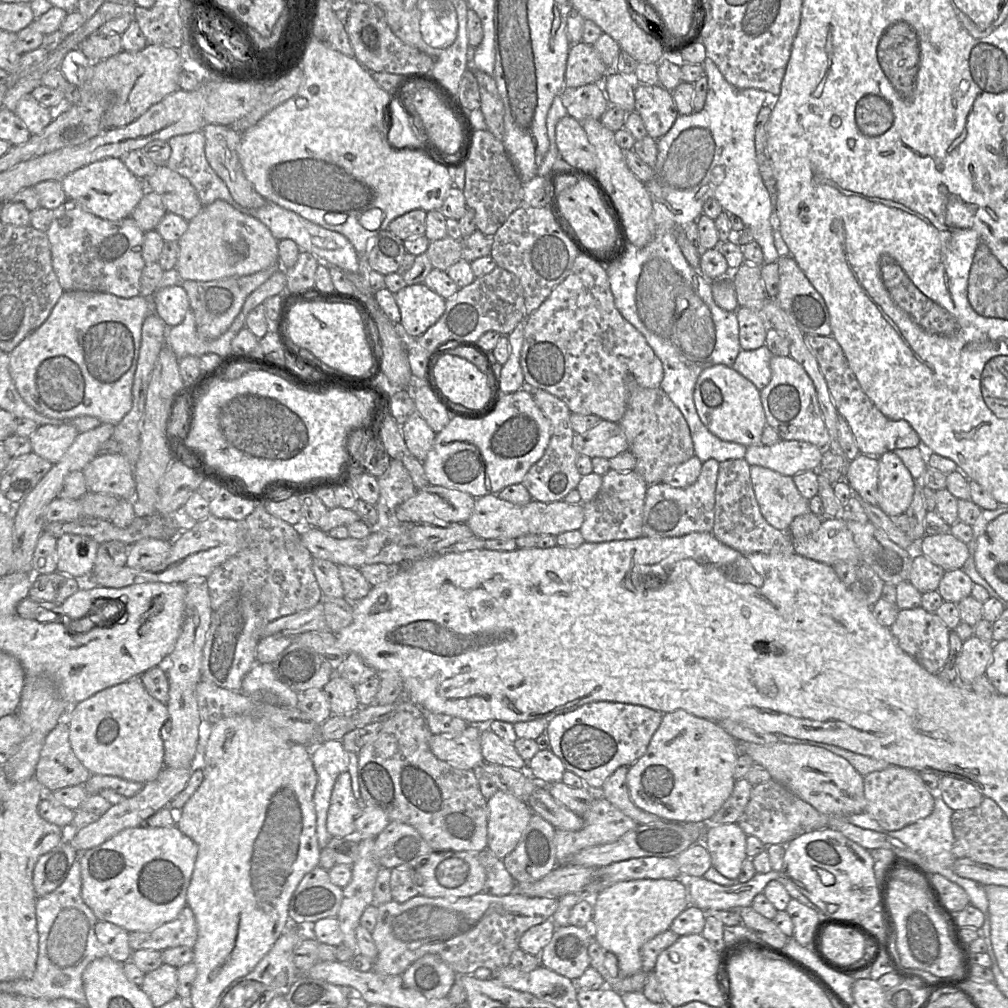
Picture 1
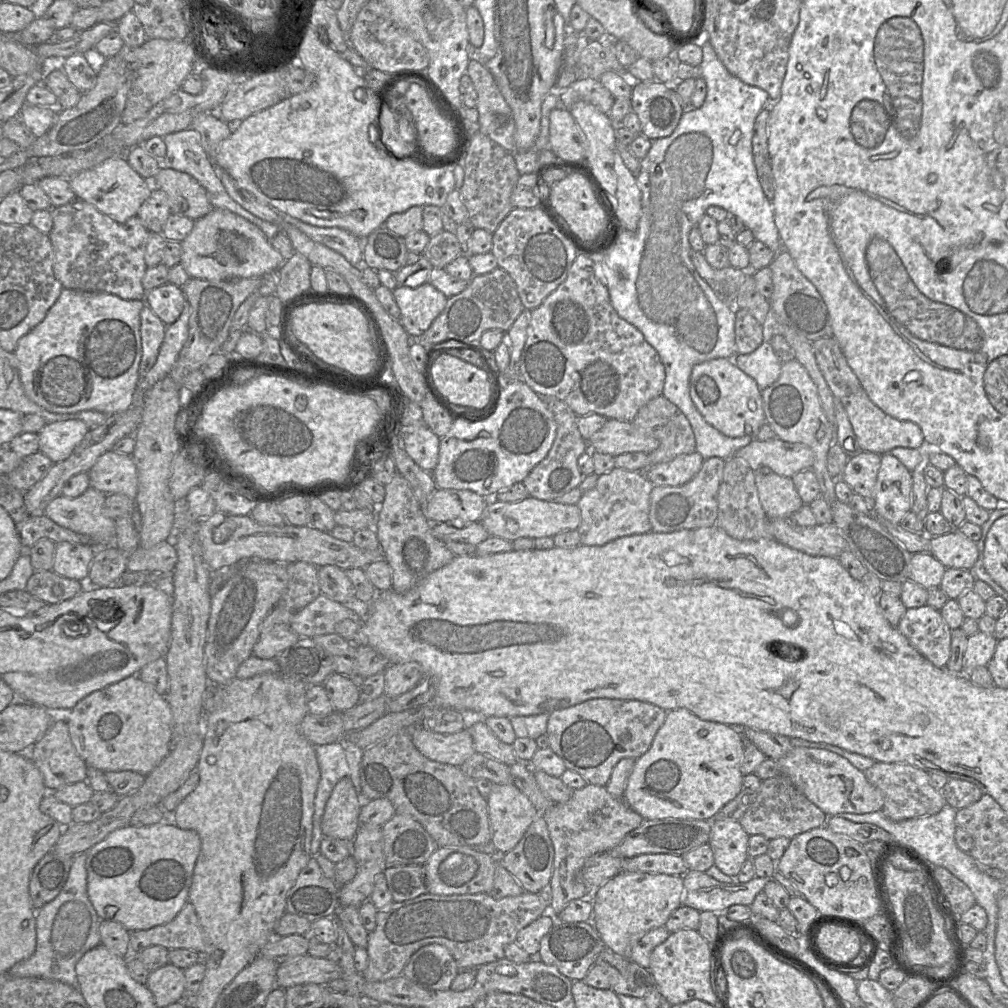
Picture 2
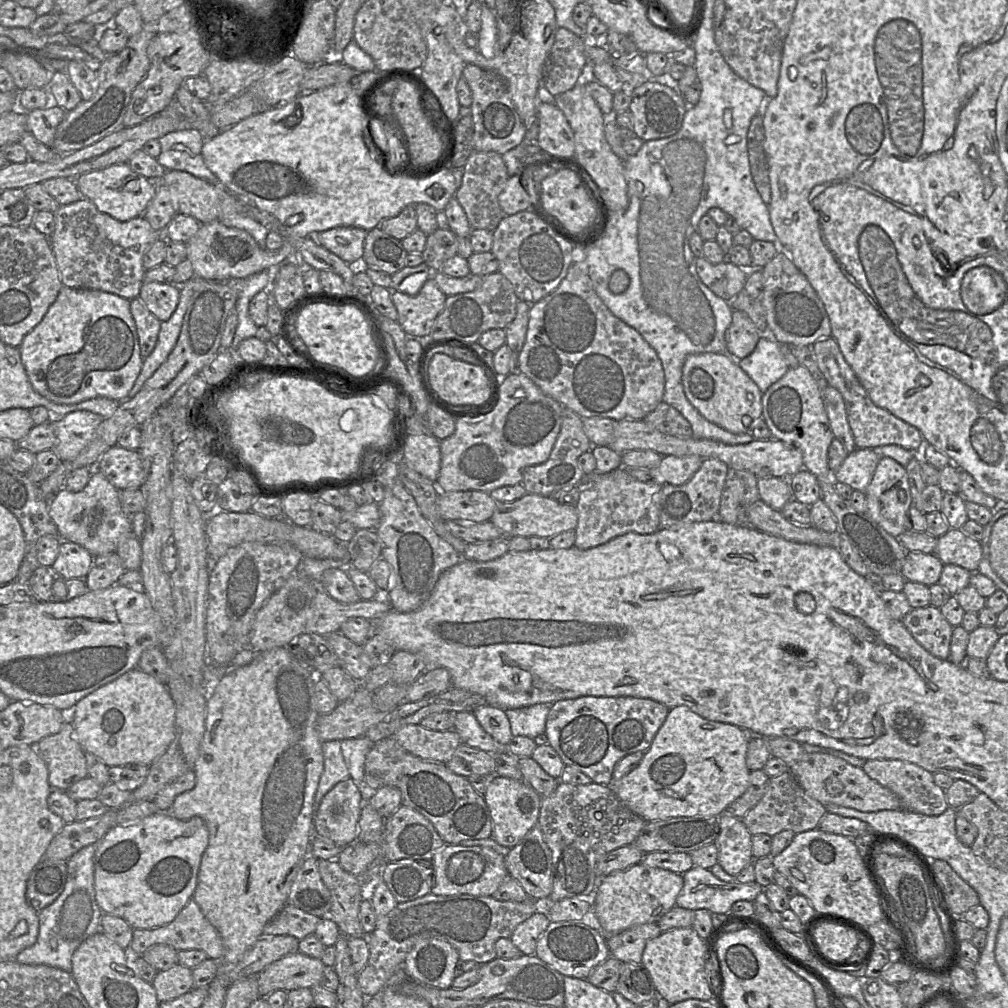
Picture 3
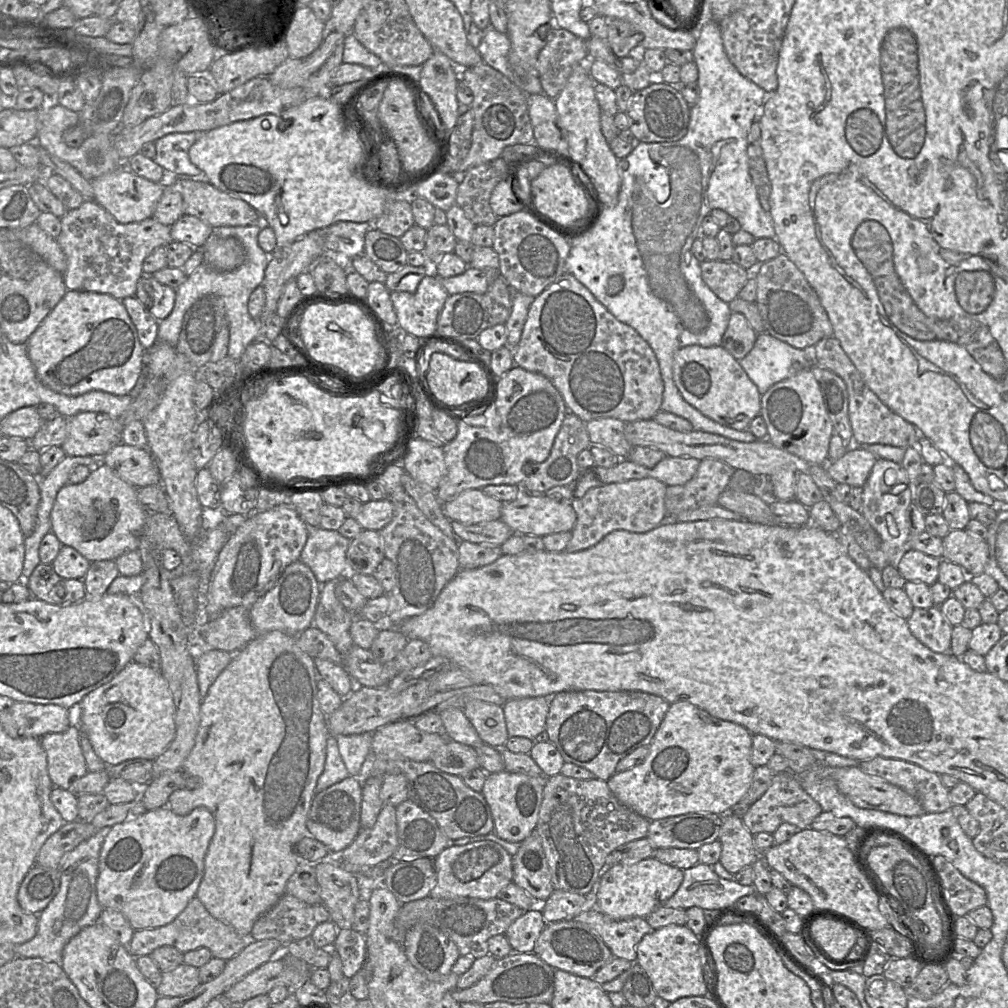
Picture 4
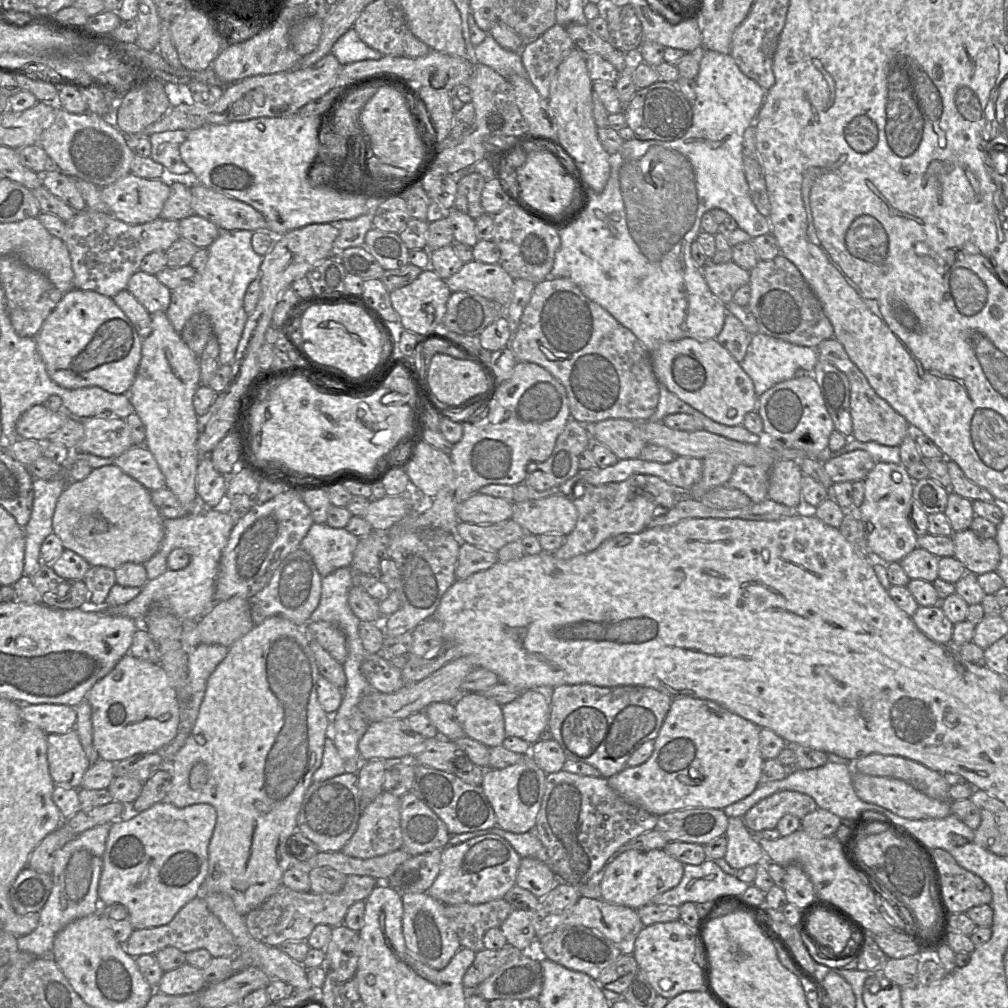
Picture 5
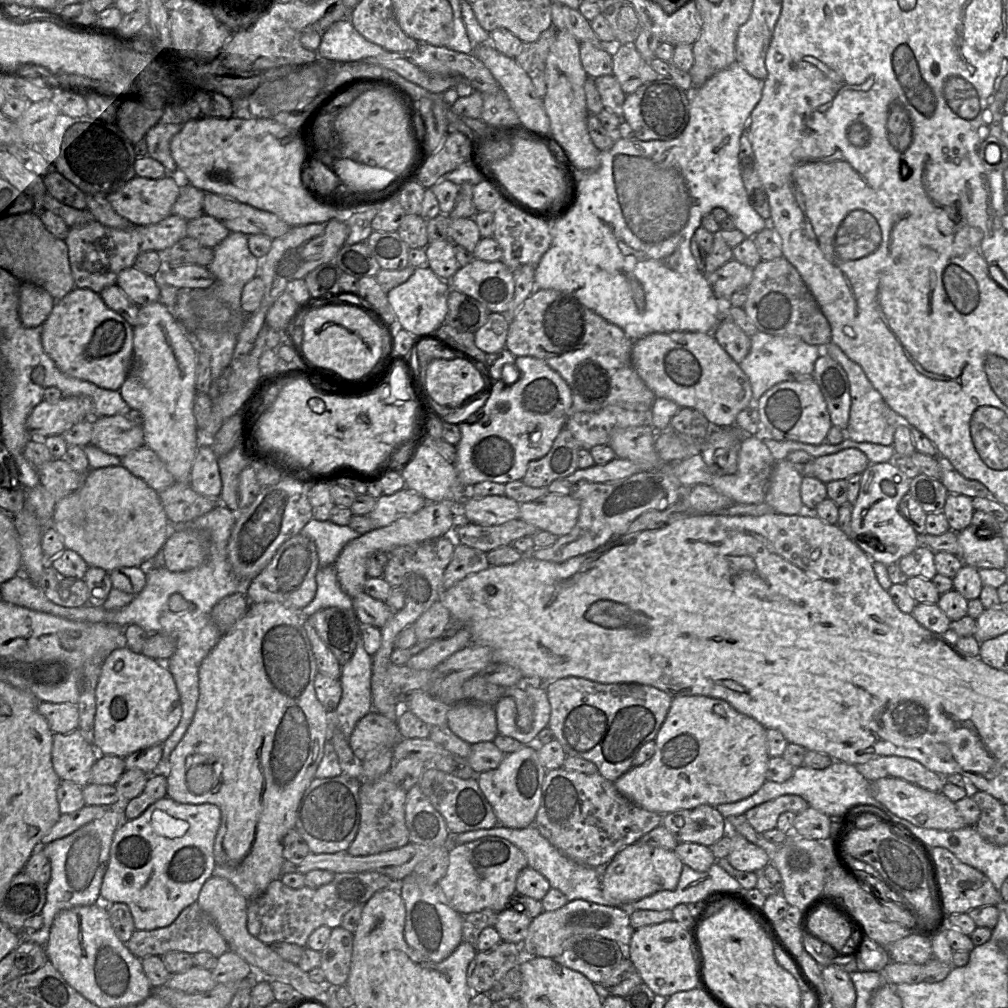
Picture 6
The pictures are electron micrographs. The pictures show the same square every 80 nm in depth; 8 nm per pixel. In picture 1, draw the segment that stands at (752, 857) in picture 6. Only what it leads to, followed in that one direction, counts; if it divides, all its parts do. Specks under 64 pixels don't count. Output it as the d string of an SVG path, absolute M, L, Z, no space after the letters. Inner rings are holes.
M738 823L709 824L701 842L710 852L712 866L729 879L737 879L747 859L747 834Z

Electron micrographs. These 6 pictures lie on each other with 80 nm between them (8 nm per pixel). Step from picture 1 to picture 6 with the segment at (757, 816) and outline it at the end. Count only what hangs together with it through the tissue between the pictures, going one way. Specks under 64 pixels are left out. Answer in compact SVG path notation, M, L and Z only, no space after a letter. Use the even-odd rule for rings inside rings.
M785 794L749 809L744 815L757 832L764 833L777 827L782 813L792 811L799 814L808 807L809 803L801 796Z

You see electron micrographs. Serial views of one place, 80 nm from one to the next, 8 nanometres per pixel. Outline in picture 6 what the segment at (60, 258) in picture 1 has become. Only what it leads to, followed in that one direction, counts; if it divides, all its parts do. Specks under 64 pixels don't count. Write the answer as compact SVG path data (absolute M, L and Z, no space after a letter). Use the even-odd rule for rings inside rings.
M171 214L162 221L150 225L130 225L126 229L105 226L94 220L79 227L72 227L66 237L70 268L75 288L86 288L100 293L104 288L116 285L117 276L125 268L133 267L135 259L143 252L165 252L187 236L188 220Z

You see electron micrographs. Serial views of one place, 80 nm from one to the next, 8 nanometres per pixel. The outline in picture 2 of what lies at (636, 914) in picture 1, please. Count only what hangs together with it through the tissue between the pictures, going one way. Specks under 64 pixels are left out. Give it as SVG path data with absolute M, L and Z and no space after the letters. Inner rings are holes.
M620 872L598 889L593 900L592 922L604 945L629 959L633 944L646 932L665 926L672 912L683 905L684 893L681 875Z

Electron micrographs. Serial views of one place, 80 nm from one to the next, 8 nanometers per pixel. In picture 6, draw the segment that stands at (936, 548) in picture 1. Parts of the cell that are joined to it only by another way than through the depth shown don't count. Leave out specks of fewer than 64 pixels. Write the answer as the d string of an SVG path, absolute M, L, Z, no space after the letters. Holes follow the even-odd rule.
M970 525L957 532L959 551L957 556L964 565L976 569L1003 569L1007 563L1007 550L1000 535L983 539L977 536L977 528Z

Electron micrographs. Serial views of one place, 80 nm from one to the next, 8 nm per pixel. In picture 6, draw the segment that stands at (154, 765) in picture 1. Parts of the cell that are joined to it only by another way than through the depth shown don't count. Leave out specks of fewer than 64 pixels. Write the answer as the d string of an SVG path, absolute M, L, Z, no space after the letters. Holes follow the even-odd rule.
M128 647L112 651L105 659L95 696L93 745L99 755L126 758L141 749L163 744L182 715L179 692L166 665Z

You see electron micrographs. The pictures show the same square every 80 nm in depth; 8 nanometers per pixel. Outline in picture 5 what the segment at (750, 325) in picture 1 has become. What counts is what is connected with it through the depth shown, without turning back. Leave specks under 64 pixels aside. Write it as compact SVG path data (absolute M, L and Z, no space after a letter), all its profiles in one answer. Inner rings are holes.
M727 313L724 326L716 340L740 363L746 356L752 335L735 316Z

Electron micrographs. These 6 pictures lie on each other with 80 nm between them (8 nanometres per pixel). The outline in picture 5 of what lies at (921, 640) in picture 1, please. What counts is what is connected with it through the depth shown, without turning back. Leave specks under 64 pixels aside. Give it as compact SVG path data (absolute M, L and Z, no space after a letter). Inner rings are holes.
M919 605L911 618L918 629L931 640L939 644L952 642L954 624L946 617L939 605Z

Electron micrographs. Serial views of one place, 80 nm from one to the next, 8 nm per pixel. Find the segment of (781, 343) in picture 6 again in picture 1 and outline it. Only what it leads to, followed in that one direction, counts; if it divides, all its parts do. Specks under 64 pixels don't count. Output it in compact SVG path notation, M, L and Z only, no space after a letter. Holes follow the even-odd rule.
M766 345L756 350L741 350L732 367L761 391L772 377L770 368L772 356Z

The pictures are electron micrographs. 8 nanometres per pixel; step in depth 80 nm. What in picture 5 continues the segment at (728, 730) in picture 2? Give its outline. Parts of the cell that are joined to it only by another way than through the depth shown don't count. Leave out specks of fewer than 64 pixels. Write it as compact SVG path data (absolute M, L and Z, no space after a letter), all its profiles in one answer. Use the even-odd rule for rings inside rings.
M675 697L672 699L670 709L664 719L658 736L655 739L654 751L651 757L639 766L626 767L623 771L608 778L608 784L623 799L656 816L661 816L669 812L685 808L724 809L730 804L736 803L750 795L760 784L762 767L765 762L760 749L761 729L762 728L755 723L731 712L716 701L695 697Z

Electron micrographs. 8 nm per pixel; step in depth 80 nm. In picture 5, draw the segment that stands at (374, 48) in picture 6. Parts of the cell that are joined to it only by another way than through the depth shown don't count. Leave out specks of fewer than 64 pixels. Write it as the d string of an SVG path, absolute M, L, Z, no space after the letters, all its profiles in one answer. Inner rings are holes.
M353 27L335 42L330 53L342 66L361 60L377 60L383 55L364 43Z

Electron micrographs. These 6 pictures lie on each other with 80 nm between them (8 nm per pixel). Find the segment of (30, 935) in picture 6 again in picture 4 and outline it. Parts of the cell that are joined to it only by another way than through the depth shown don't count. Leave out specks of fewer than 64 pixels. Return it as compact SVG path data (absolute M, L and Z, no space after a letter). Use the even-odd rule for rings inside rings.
M98 830L92 837L63 856L58 867L61 873L59 891L38 915L36 935L25 943L15 945L17 957L42 958L46 962L54 962L61 966L62 952L70 939L83 928L99 921L104 908L98 900L97 879L100 853L106 836L106 830Z

